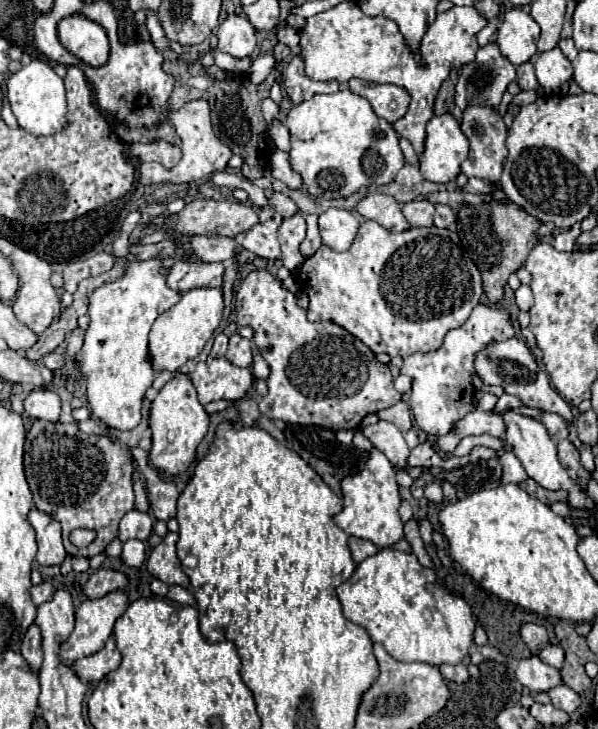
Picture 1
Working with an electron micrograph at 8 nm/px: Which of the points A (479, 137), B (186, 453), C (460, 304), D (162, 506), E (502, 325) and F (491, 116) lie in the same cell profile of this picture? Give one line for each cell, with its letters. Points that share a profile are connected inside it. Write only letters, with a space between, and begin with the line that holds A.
A F
B
C
D
E

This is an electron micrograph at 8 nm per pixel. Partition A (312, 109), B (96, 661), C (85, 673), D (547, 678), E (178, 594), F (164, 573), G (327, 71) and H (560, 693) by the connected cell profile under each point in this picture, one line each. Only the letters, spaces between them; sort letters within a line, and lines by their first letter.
A
B C
D
E
F
G
H

